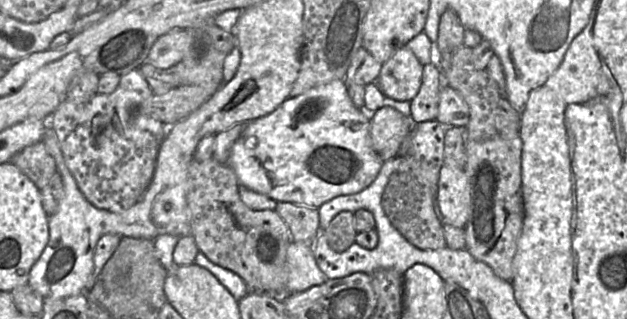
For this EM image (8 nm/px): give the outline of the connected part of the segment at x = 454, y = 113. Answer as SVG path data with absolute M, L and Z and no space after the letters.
M442 84L436 120L448 126L466 127L469 116L469 106L463 97L448 85Z

